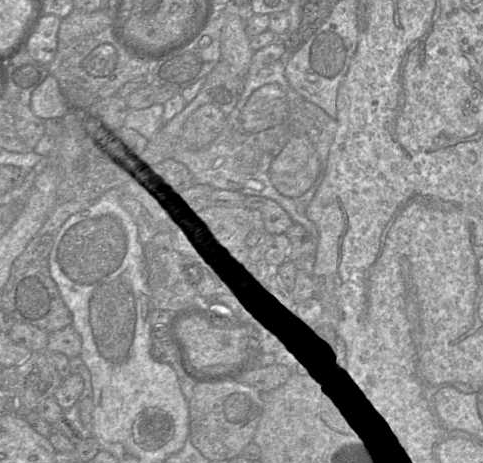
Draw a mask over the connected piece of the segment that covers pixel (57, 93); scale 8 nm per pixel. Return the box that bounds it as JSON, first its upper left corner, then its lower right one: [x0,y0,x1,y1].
[30,74,69,121]

